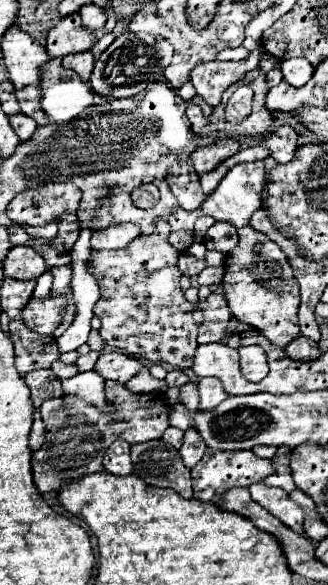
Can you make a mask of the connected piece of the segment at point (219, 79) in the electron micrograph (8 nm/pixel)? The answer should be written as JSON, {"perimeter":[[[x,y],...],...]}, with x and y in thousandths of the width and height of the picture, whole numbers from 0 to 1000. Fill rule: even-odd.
{"perimeter":[[[796,82],[771,85],[759,92],[753,103],[735,106],[637,106],[637,109],[613,109],[588,120],[582,126],[582,144],[595,147],[601,161],[637,178],[637,181],[662,181],[674,178],[674,164],[680,157],[729,140],[753,123],[765,123],[771,116],[790,113],[796,103]]]}

